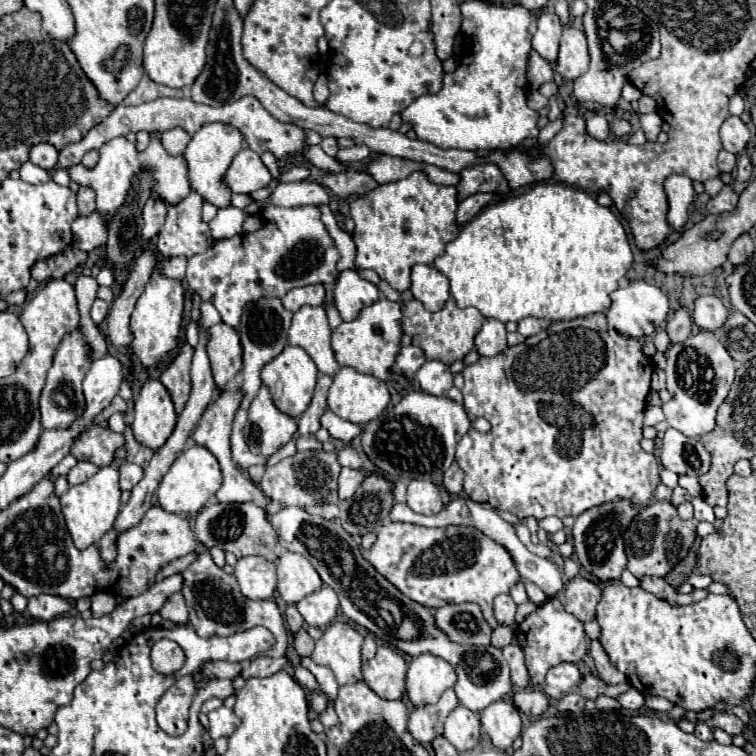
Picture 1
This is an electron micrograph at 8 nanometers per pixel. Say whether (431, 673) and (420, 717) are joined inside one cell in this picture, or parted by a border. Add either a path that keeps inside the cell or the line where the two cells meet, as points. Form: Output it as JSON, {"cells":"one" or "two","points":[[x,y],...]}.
{"cells":"two","points":[[411,707],[422,707],[425,705],[438,703],[439,699],[443,696],[443,693],[447,689],[454,688]]}

